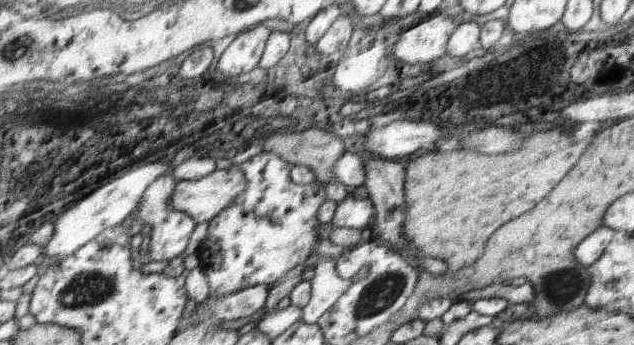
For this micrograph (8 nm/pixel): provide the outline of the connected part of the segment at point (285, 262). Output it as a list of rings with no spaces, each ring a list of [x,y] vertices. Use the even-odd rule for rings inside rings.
[[[274,152],[259,154],[251,161],[238,164],[246,181],[244,192],[237,195],[218,217],[209,221],[209,229],[201,248],[207,254],[207,264],[201,264],[209,286],[209,297],[227,296],[247,286],[272,285],[294,267],[302,266],[320,244],[321,235],[317,210],[327,200],[325,188],[316,180],[311,184],[295,183],[290,178],[290,164]]]

